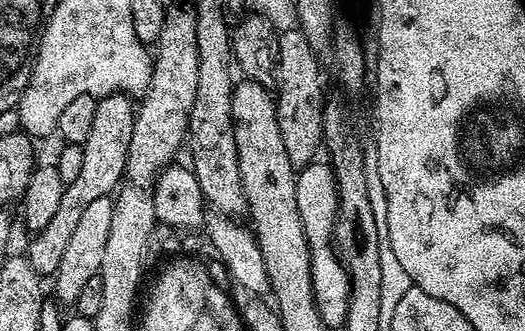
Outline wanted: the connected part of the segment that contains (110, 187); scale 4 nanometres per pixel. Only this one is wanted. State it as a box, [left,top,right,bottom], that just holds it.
[25,92,136,278]

